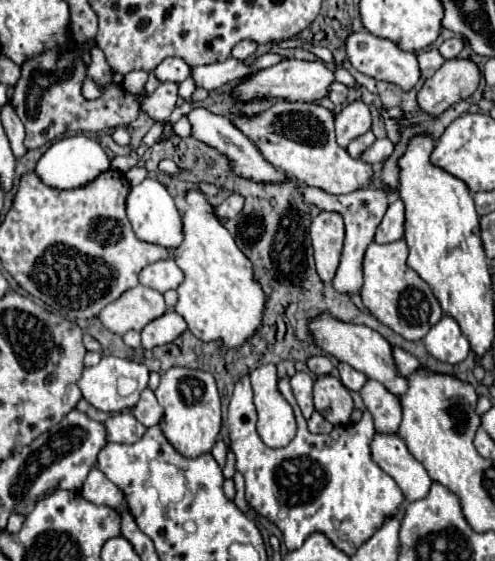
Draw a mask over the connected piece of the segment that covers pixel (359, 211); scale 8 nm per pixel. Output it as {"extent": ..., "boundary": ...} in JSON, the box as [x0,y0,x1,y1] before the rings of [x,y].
{"extent":[301,187,387,295],"boundary":[[[301,187],[301,191],[303,191],[305,199],[309,199],[309,203],[321,207],[323,211],[335,211],[343,217],[343,221],[345,221],[345,245],[343,245],[341,265],[339,265],[337,275],[333,279],[333,287],[335,287],[335,291],[339,291],[343,295],[359,295],[361,285],[363,285],[363,273],[361,273],[363,253],[369,247],[369,243],[373,241],[375,229],[387,211],[387,193],[383,189],[371,189],[371,187],[361,189],[361,191],[353,191],[349,195],[329,195],[329,193],[315,189],[315,187]]]}

